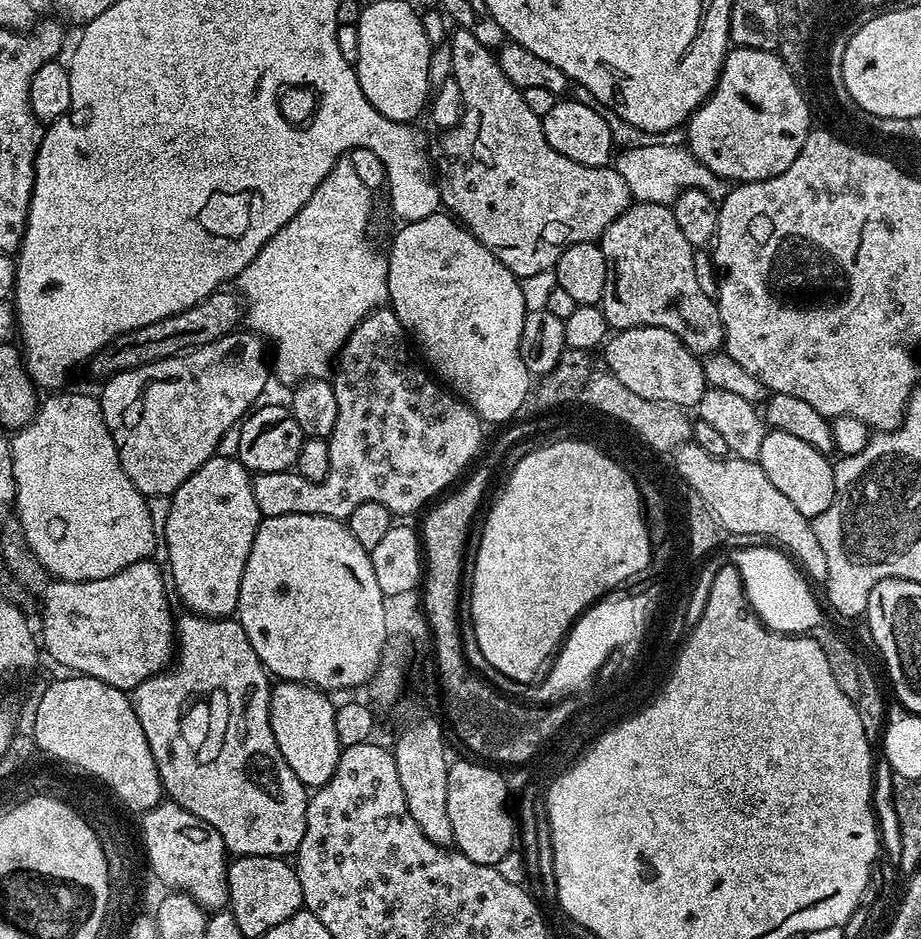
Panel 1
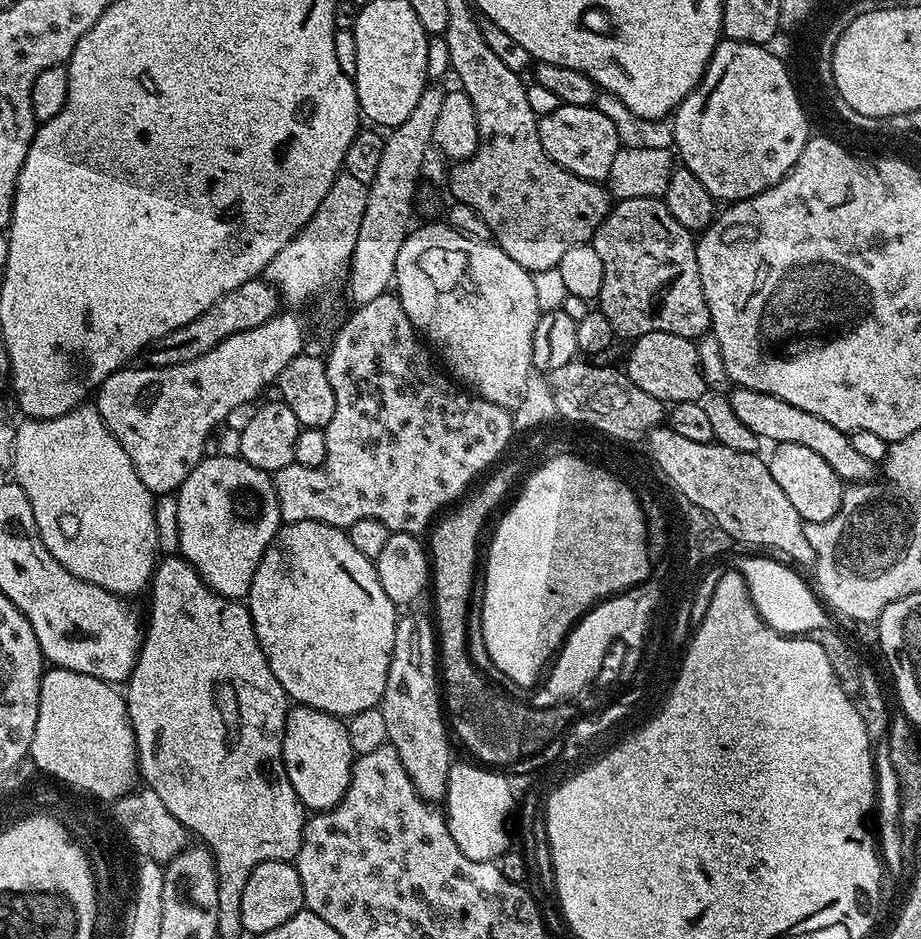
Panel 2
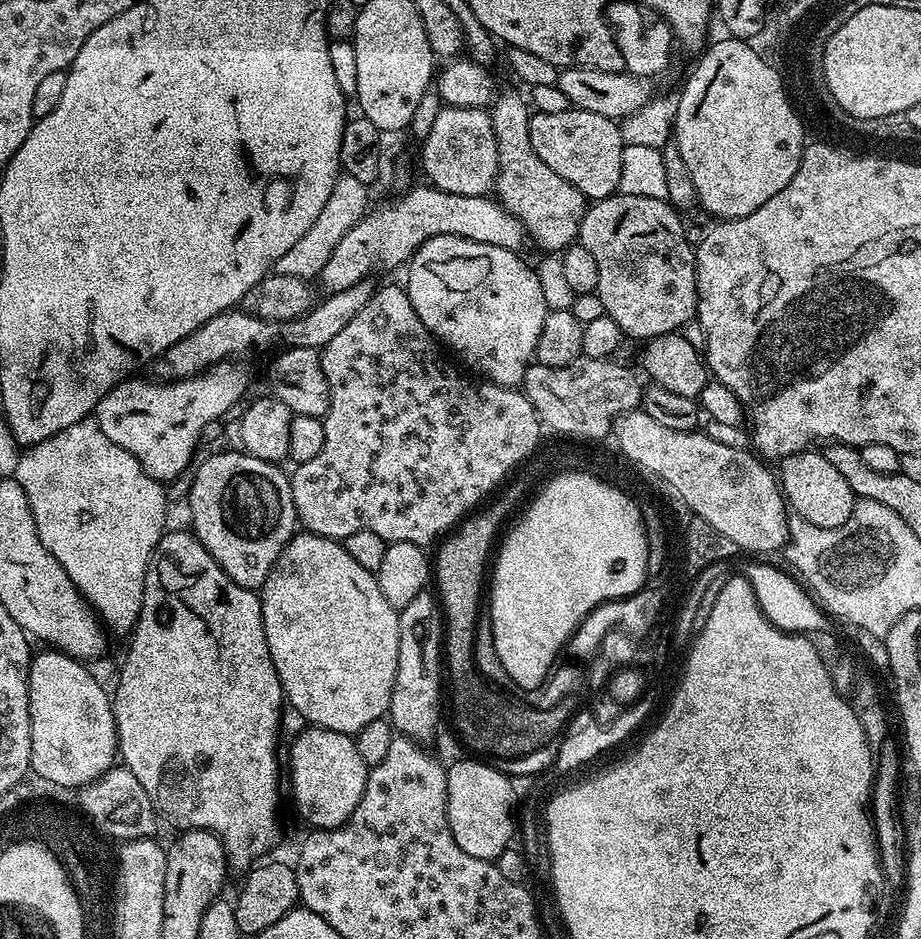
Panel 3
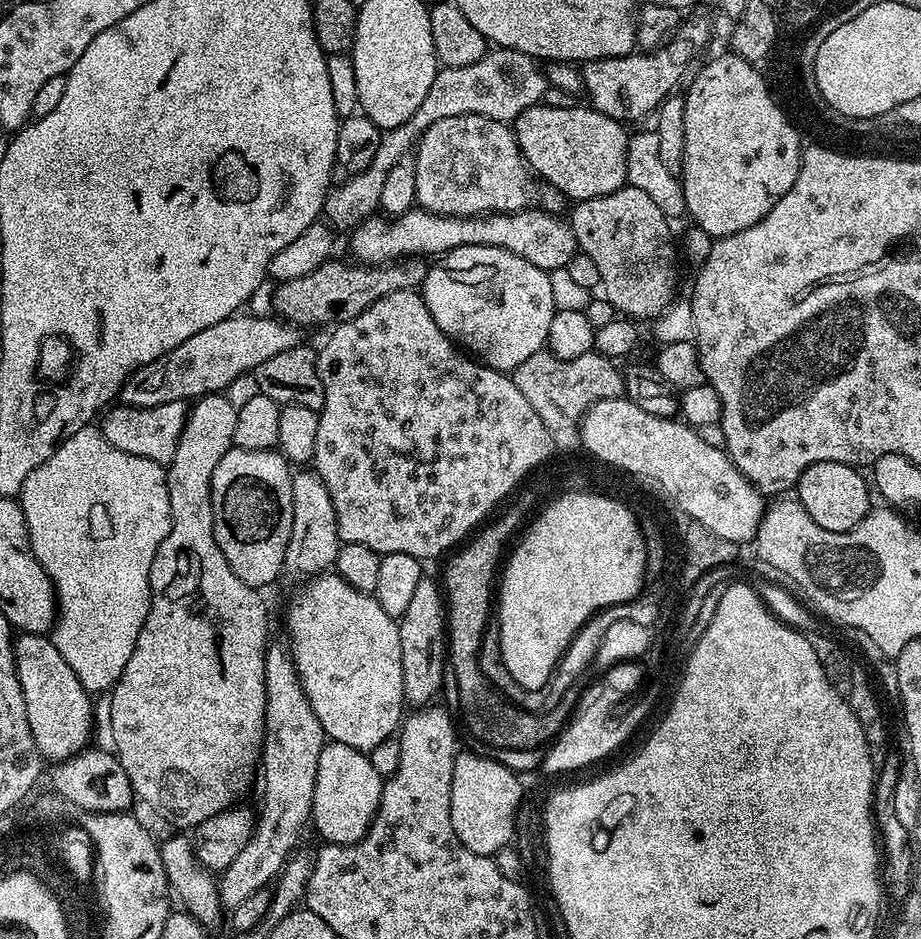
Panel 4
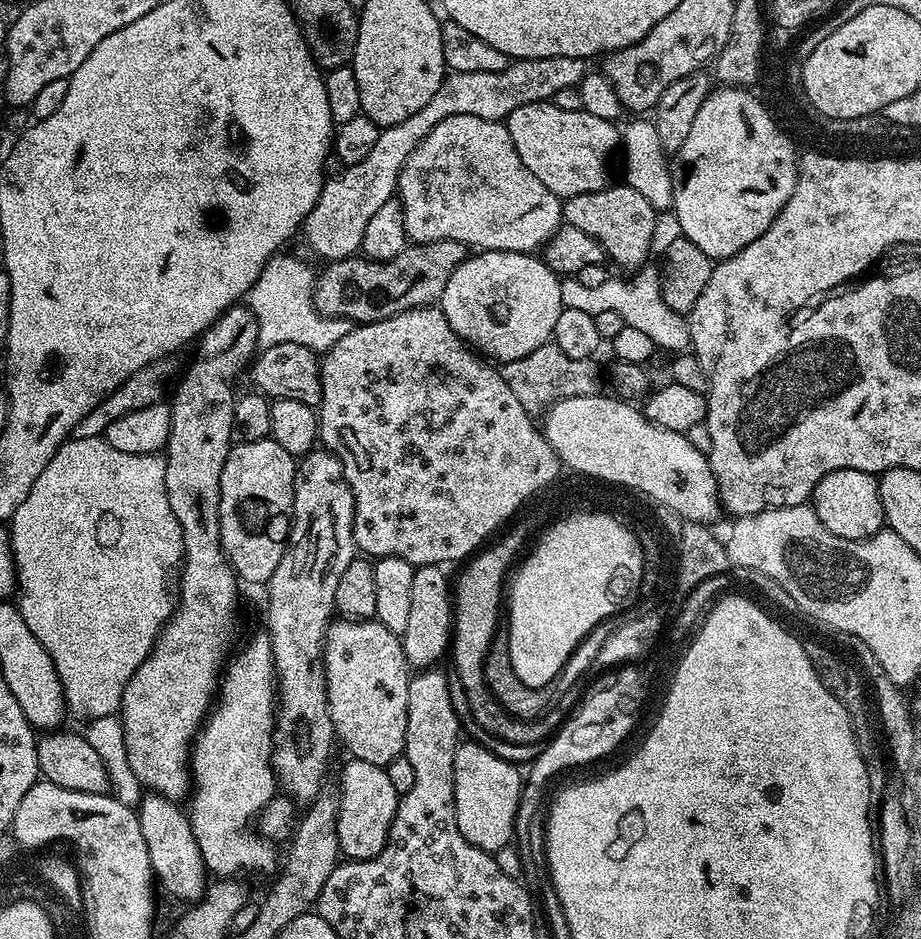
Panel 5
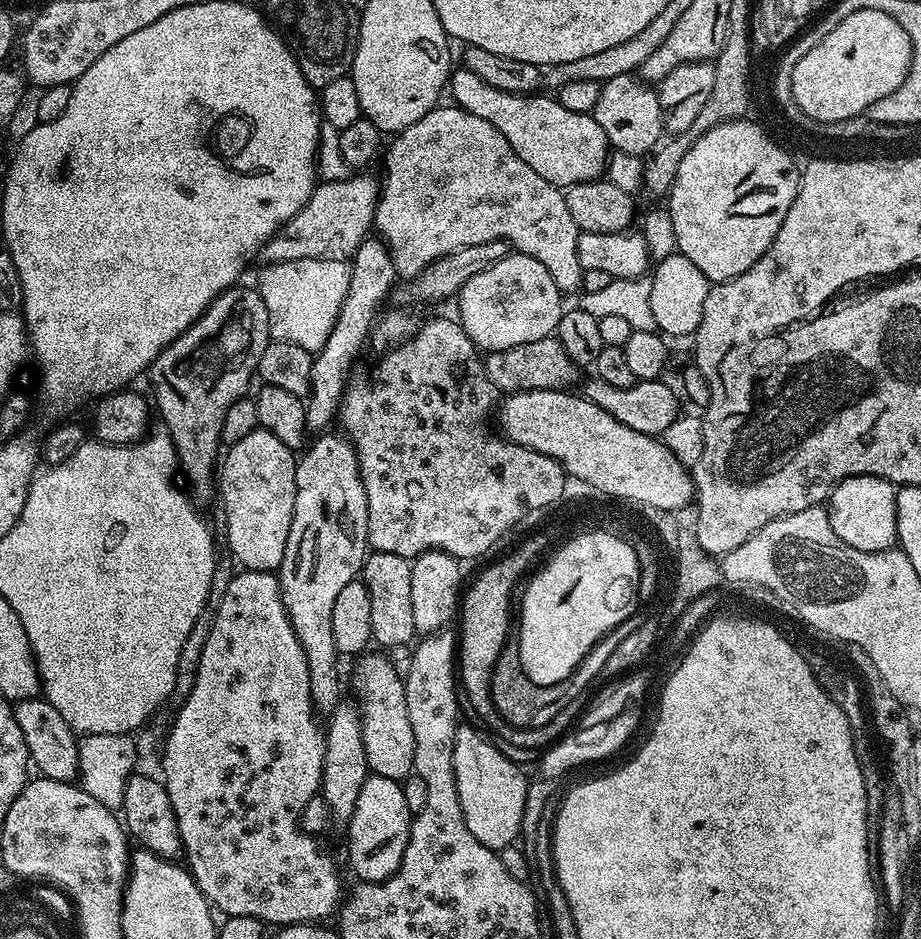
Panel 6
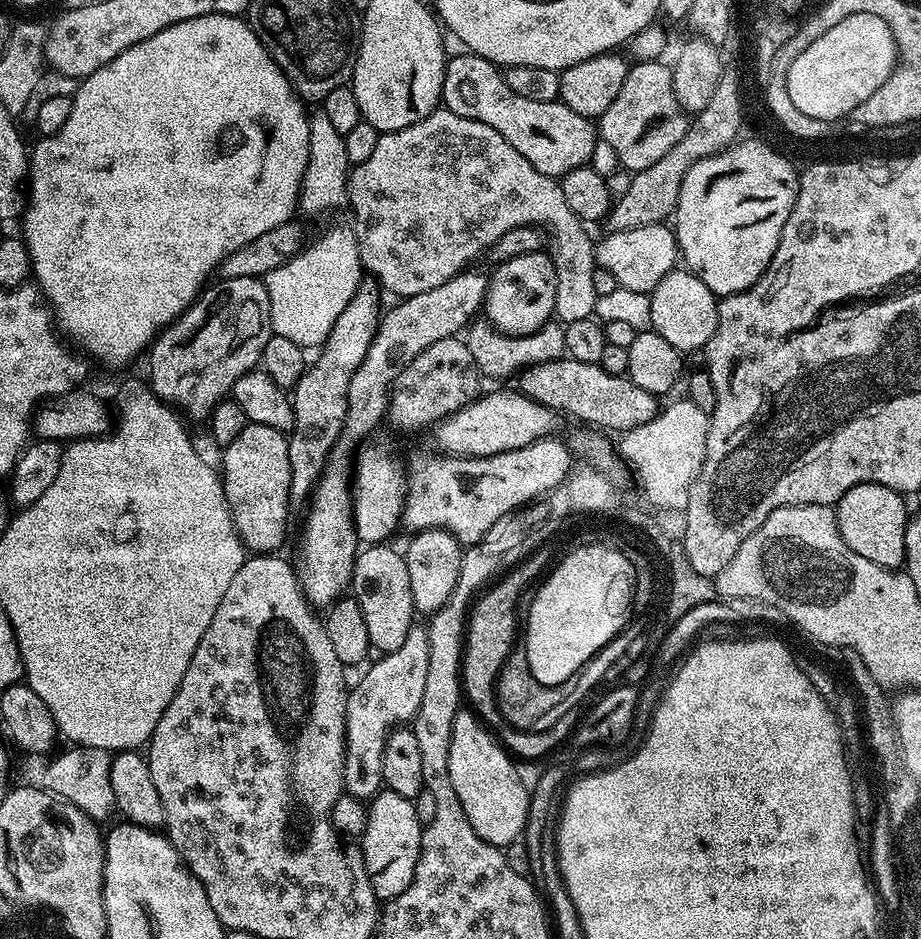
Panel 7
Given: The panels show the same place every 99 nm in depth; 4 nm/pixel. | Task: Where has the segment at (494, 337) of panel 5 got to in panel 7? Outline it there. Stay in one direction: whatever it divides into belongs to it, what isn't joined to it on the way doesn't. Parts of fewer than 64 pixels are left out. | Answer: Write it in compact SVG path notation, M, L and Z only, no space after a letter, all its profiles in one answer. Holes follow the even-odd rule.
M547 251L522 254L522 258L510 258L504 264L495 265L488 282L488 292L484 296L483 315L498 331L506 336L521 336L538 330L553 319L556 311L556 267Z

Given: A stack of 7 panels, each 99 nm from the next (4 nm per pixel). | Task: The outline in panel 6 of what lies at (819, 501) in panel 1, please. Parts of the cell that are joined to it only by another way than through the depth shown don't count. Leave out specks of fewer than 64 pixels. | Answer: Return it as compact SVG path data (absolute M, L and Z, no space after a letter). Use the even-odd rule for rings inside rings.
M851 476L832 487L826 507L828 524L854 550L886 552L897 543L896 539L897 485L877 476Z

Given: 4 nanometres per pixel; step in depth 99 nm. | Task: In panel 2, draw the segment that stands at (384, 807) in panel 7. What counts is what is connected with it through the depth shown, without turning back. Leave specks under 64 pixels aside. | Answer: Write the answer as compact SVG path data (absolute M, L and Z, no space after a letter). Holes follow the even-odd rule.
M293 707L284 723L282 754L290 786L294 786L294 794L309 813L333 808L346 794L354 763L347 723L313 708Z

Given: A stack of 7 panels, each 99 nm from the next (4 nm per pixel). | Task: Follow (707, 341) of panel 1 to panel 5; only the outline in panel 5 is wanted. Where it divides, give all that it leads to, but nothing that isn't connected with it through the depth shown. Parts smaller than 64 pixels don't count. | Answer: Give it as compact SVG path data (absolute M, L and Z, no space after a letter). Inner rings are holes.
M625 182L613 183L607 188L567 197L562 204L563 223L578 226L582 234L590 234L604 248L604 255L613 265L637 270L649 263L652 252L651 239L657 209L652 209L643 191L632 189Z

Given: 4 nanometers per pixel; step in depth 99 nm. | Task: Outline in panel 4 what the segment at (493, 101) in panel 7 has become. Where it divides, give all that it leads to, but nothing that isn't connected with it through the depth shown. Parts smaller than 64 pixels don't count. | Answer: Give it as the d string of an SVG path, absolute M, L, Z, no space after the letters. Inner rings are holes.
M543 102L522 110L522 114L518 114L514 121L516 141L520 152L524 155L525 164L535 175L537 172L545 180L543 183L547 187L557 188L565 198L572 202L614 194L614 190L625 187L629 133L624 132L624 128L625 125L621 121L601 112L595 112L590 106L558 110Z

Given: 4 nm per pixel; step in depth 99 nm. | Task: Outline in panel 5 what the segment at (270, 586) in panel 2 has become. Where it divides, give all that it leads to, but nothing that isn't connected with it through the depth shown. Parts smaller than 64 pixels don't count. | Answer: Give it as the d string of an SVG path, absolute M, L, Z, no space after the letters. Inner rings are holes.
M336 618L329 623L328 633L324 635L324 677L326 678L326 690L328 691L328 705L330 706L330 718L334 722L334 730L336 731L337 741L348 747L348 756L361 760L362 762L370 762L371 764L379 764L385 766L392 760L402 755L404 743L406 742L406 714L408 713L408 682L410 679L410 669L408 659L404 653L404 641L397 633L386 630L386 626L382 626L375 618L371 620L346 620Z

